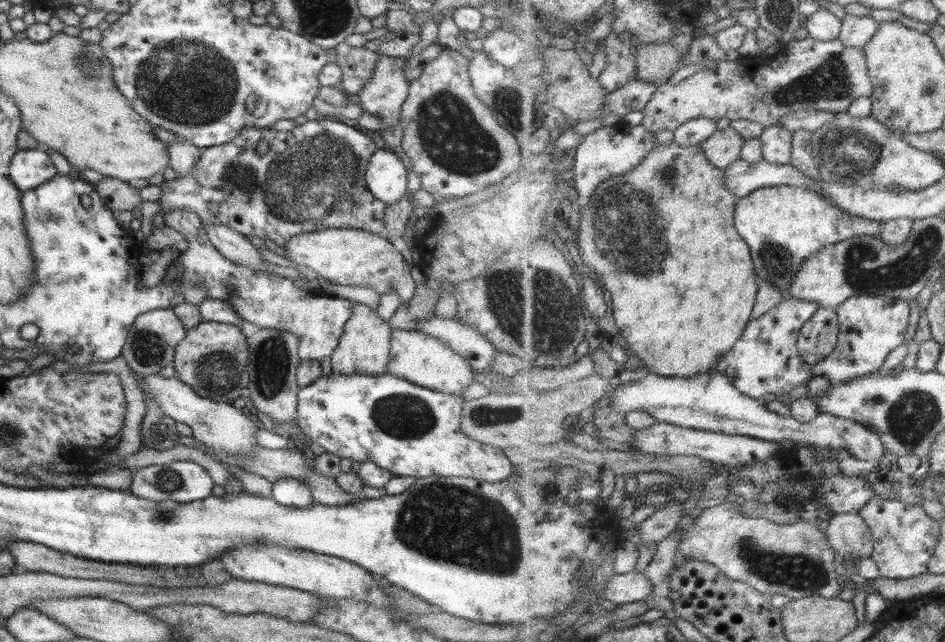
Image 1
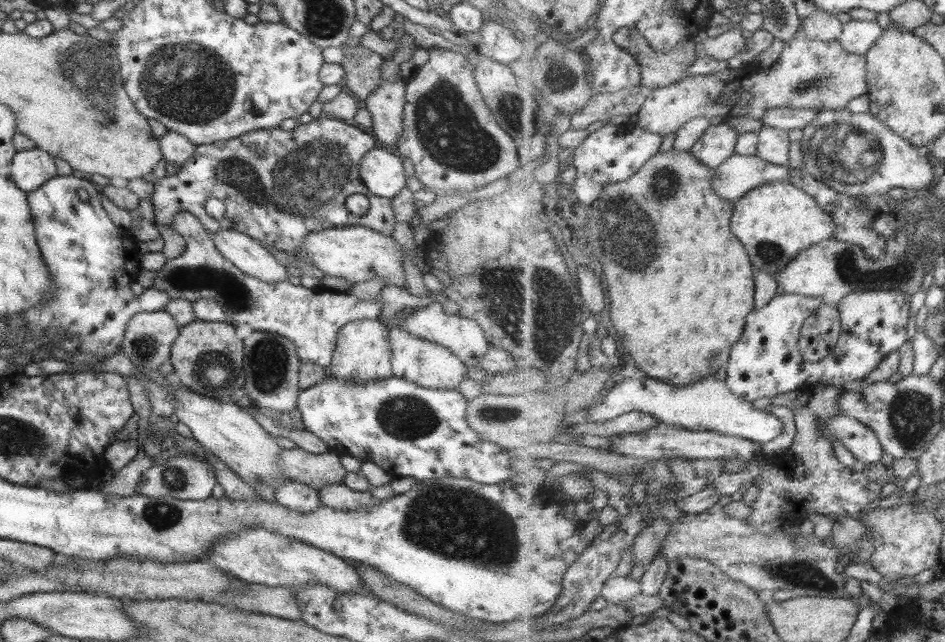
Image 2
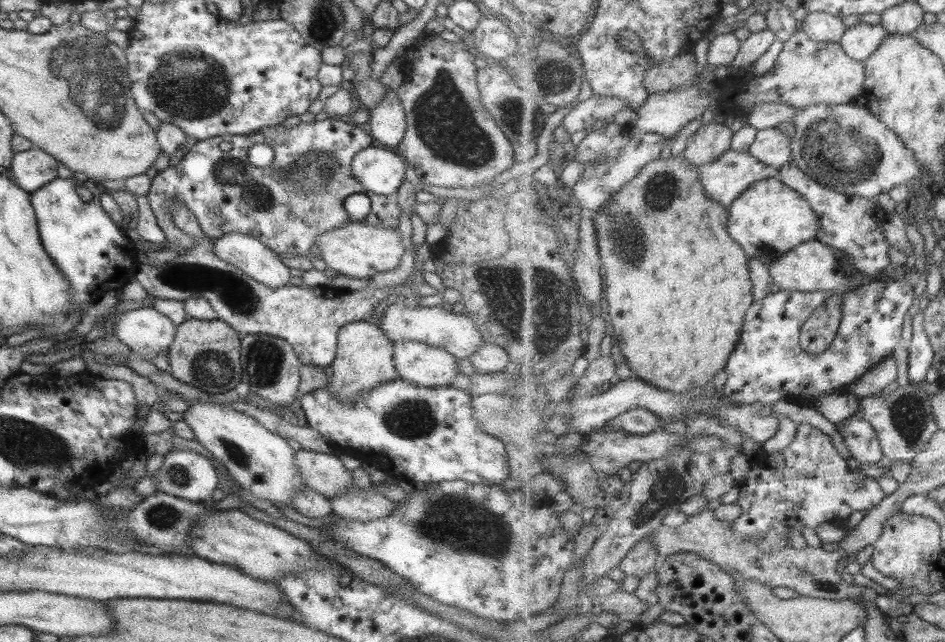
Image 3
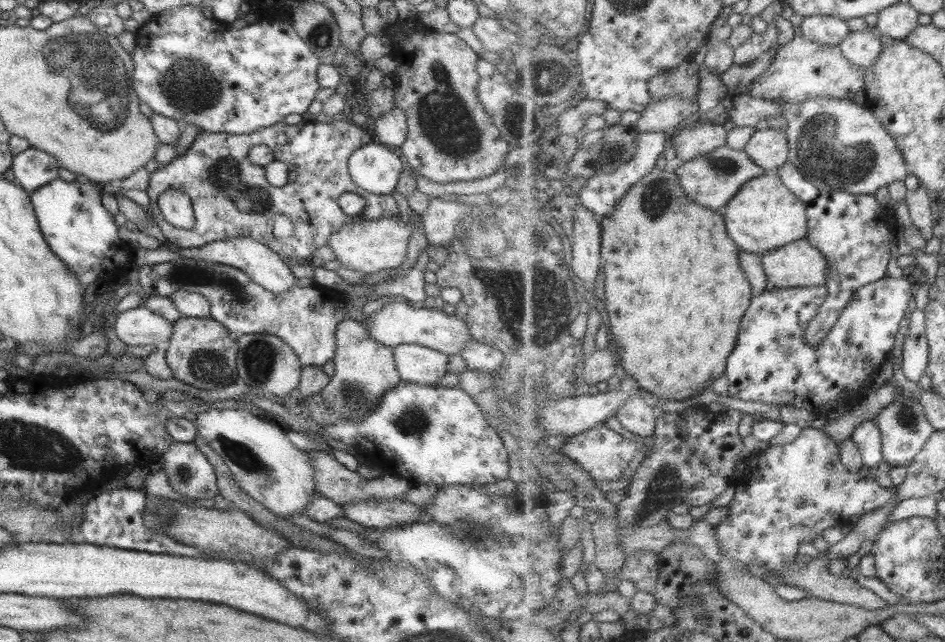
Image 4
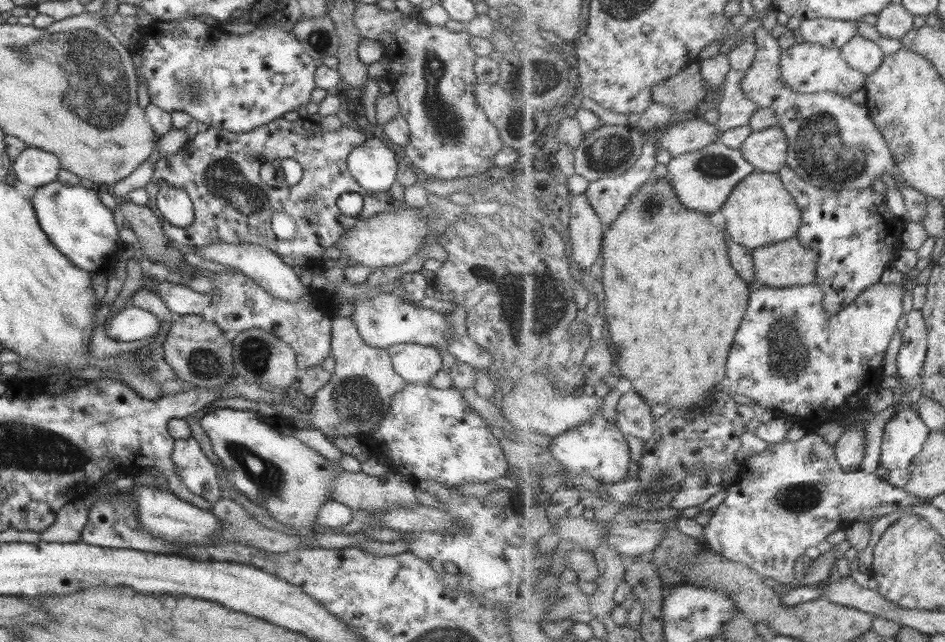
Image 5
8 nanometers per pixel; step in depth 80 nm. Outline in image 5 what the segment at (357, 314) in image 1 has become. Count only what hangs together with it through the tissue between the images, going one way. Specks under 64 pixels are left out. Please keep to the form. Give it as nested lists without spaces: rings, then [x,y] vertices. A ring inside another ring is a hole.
[[[333,316],[330,320],[330,354],[333,358],[334,368],[330,374],[327,384],[319,388],[316,394],[311,398],[312,406],[308,412],[296,411],[290,404],[266,403],[265,411],[268,415],[276,415],[286,417],[287,419],[299,419],[311,425],[313,429],[317,429],[325,438],[330,437],[360,437],[361,434],[369,433],[371,429],[375,429],[387,415],[387,410],[391,407],[391,399],[393,395],[399,393],[406,386],[406,382],[395,374],[392,364],[383,348],[373,348],[367,346],[361,337],[357,334],[355,325],[350,317]]]

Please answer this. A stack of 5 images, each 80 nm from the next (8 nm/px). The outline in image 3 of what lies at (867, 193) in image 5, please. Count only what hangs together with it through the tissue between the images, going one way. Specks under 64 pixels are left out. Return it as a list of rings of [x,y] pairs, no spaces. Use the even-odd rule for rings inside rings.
[[[789,162],[781,168],[779,179],[797,193],[803,195],[819,217],[820,231],[817,239],[823,244],[848,254],[854,260],[854,266],[864,274],[878,276],[891,264],[889,260],[889,244],[882,224],[888,222],[887,215],[879,207],[875,199],[836,192],[813,181],[795,163]],[[849,292],[830,296],[804,323],[800,341],[809,354],[821,354],[833,344],[844,314],[843,302],[848,295]]]

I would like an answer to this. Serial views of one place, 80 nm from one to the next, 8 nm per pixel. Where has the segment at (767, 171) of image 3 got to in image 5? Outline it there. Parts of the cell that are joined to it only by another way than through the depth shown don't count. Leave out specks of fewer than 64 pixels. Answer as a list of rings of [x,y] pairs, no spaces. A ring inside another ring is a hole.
[[[720,140],[694,152],[672,157],[666,168],[668,180],[675,187],[679,201],[689,209],[709,214],[720,211],[731,196],[734,186],[757,170],[740,149],[729,148]]]

